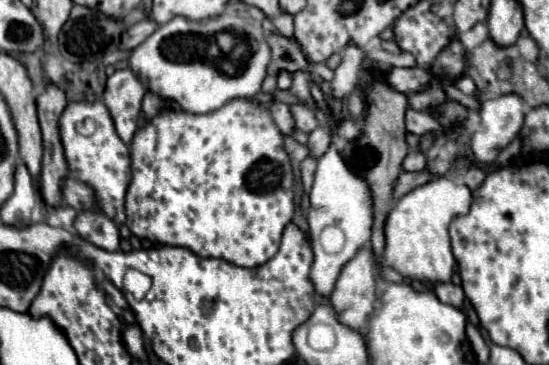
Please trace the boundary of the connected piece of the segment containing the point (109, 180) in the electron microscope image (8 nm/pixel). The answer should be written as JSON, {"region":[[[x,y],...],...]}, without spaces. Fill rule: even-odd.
{"region":[[[76,101],[76,103],[68,103],[62,117],[60,117],[60,137],[62,137],[62,145],[64,145],[64,155],[66,155],[66,163],[70,173],[78,179],[88,183],[98,199],[98,205],[102,207],[100,211],[110,217],[116,225],[122,225],[126,221],[126,213],[124,213],[124,197],[126,197],[126,189],[128,183],[132,179],[132,169],[130,169],[130,147],[122,143],[122,139],[116,135],[114,123],[112,123],[112,115],[108,111],[108,107],[102,101],[94,101],[94,103],[86,103],[86,101]],[[86,117],[96,119],[96,133],[90,137],[82,137],[76,133],[74,125]]]}

